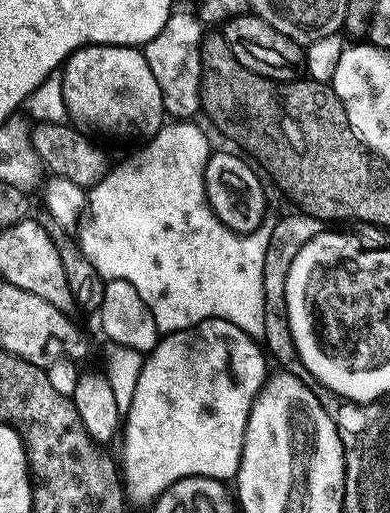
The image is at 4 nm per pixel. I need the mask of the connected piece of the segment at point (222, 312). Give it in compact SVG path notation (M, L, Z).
M168 122L155 132L147 141L148 144L133 160L124 160L120 165L115 165L114 170L100 180L87 193L87 207L92 212L92 221L89 222L84 234L78 238L80 248L90 258L90 262L104 277L105 281L125 280L134 286L146 302L148 309L154 314L156 325L161 333L180 332L183 328L192 328L203 320L225 320L234 326L238 326L248 336L253 338L263 337L266 326L266 314L264 313L264 287L262 286L262 262L266 258L266 246L270 242L272 224L265 222L253 232L238 233L230 231L208 207L206 190L204 189L204 167L208 164L210 147L208 148L208 136L196 125L196 122Z

